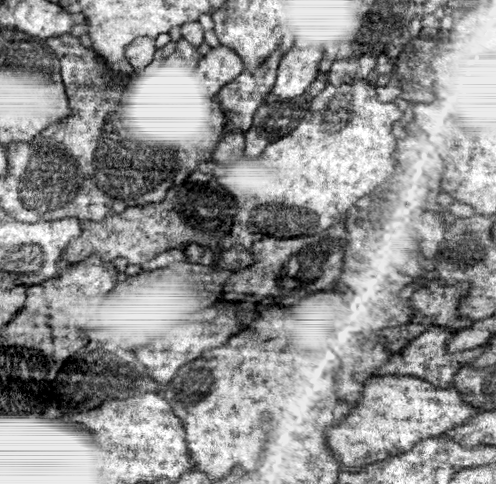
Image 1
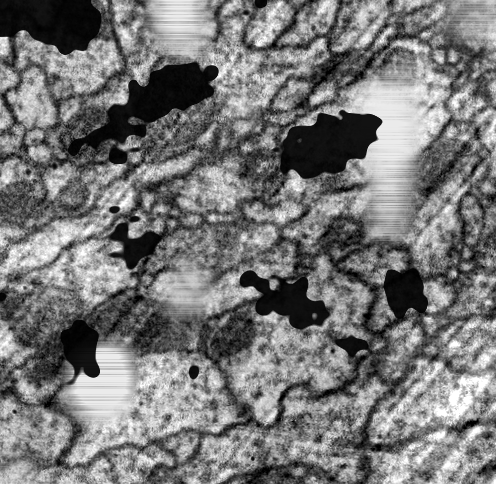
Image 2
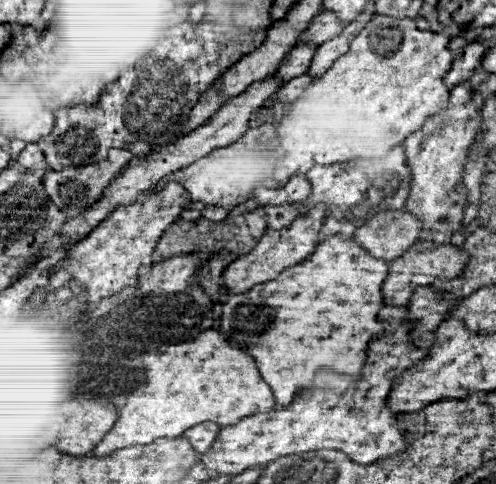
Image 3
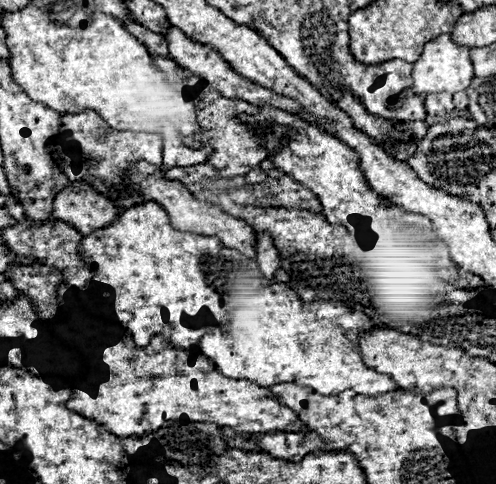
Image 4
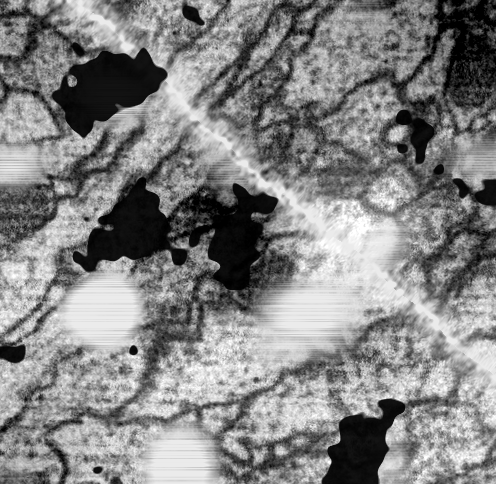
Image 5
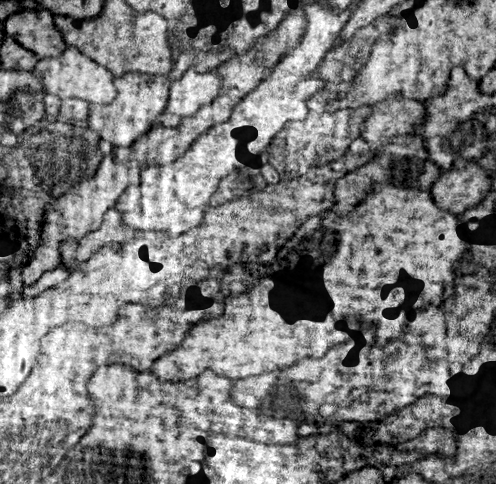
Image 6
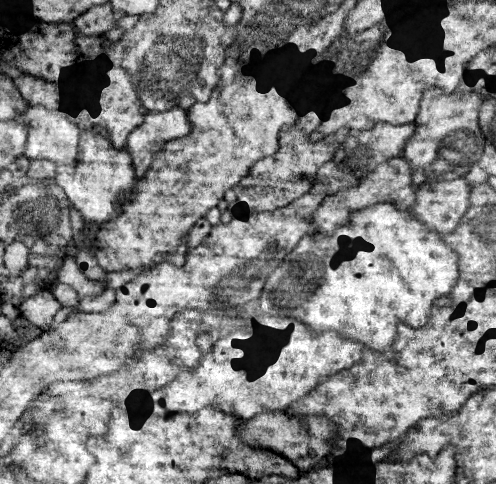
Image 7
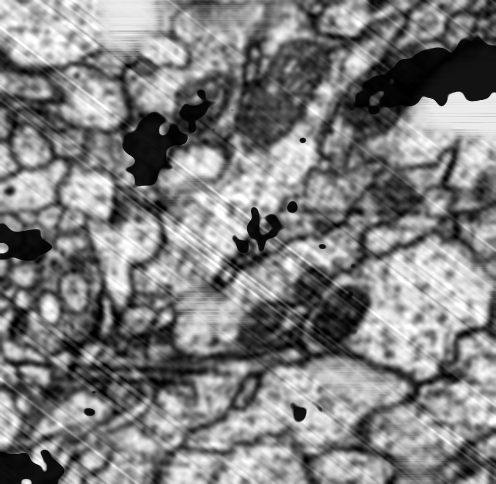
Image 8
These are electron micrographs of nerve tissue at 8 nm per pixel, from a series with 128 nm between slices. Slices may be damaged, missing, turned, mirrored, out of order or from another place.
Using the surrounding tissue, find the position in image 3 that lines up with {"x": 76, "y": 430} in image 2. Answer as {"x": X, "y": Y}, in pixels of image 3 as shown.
{"x": 86, "y": 432}

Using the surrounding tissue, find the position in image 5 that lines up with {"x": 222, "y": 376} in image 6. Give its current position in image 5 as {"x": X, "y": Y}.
{"x": 203, "y": 404}

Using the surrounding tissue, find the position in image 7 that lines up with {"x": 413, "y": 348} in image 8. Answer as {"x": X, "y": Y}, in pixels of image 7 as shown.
{"x": 382, "y": 309}

